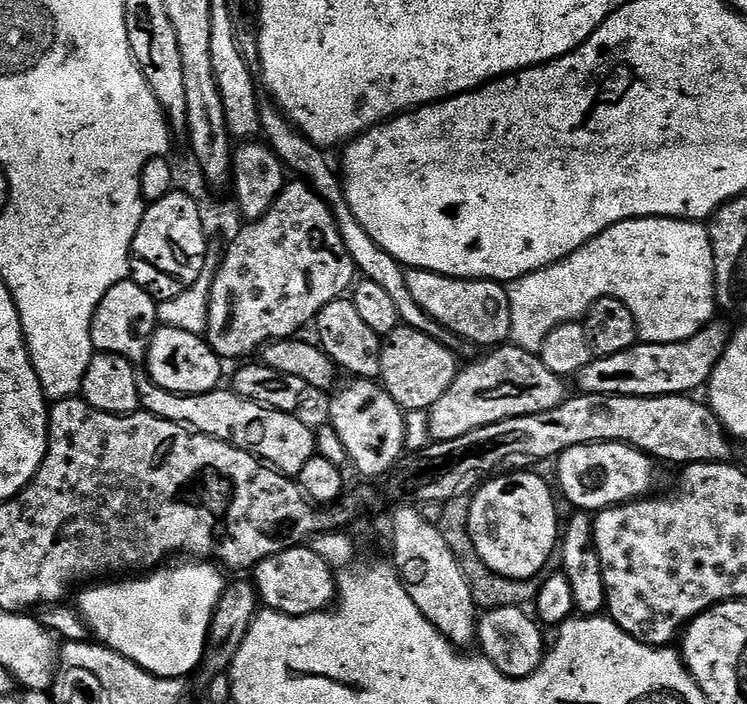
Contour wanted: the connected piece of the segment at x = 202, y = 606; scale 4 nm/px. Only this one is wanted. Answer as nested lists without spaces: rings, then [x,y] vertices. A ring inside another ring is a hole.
[[[180,562],[135,578],[93,583],[85,587],[78,605],[85,629],[99,643],[167,680],[188,678],[200,660],[202,664],[210,644],[212,616],[226,587],[225,573],[215,563],[176,563]]]

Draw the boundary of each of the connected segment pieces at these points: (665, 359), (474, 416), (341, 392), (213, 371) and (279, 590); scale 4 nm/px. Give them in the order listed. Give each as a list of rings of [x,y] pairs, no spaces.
[[[708,324],[694,338],[669,344],[637,342],[630,350],[613,356],[597,356],[574,377],[585,396],[682,396],[696,394],[712,379],[714,370],[728,349],[730,331],[724,324]]]
[[[500,346],[495,350],[489,351],[487,354],[484,354],[484,357],[482,357],[481,360],[475,360],[476,359],[473,359],[471,361],[473,364],[470,365],[469,368],[461,367],[459,371],[457,371],[454,382],[450,382],[450,390],[446,390],[446,394],[442,394],[442,398],[438,398],[438,402],[434,402],[434,406],[427,409],[429,434],[433,441],[462,438],[462,434],[470,434],[470,430],[478,430],[482,426],[490,426],[494,422],[502,422],[506,418],[518,418],[519,416],[525,416],[526,414],[542,414],[546,410],[554,410],[566,399],[566,391],[564,392],[565,381],[558,374],[546,370],[546,366],[540,361],[539,355],[535,352],[527,352],[526,350],[522,350],[515,346]]]
[[[352,378],[347,382],[349,384],[345,388],[337,387],[331,393],[333,396],[328,404],[327,423],[338,434],[338,438],[342,438],[342,446],[346,446],[351,467],[356,467],[364,476],[384,476],[401,463],[406,452],[405,409],[394,402],[394,398],[390,398],[390,394],[377,381]]]
[[[163,326],[156,330],[148,344],[146,372],[159,388],[167,392],[177,392],[179,396],[197,396],[217,391],[221,387],[220,375],[223,374],[225,365],[222,357],[208,345],[203,335]]]
[[[307,546],[282,549],[256,565],[254,575],[256,591],[263,607],[282,612],[285,616],[308,616],[311,612],[323,612],[338,596],[338,580],[334,570]]]

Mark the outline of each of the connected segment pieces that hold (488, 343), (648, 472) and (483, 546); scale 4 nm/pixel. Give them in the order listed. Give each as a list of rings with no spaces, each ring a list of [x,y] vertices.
[[[408,268],[404,273],[406,290],[414,302],[446,330],[468,341],[473,346],[481,344],[484,350],[503,345],[512,335],[510,298],[507,287],[495,280],[463,280],[457,276],[443,276],[430,270]]]
[[[583,444],[582,446],[574,446],[570,450],[566,450],[555,461],[556,476],[560,479],[559,491],[571,502],[576,510],[583,510],[589,514],[595,514],[604,511],[605,508],[610,508],[618,504],[626,504],[633,500],[638,500],[647,497],[653,491],[652,488],[652,467],[654,461],[652,457],[647,456],[644,452],[639,452],[637,448],[631,448],[629,444]]]
[[[512,472],[509,476],[496,476],[493,480],[486,481],[485,484],[477,490],[476,497],[472,500],[472,505],[469,503],[466,508],[468,513],[468,534],[475,555],[480,556],[482,562],[486,566],[490,566],[490,570],[494,570],[503,576],[508,576],[512,580],[530,580],[539,577],[541,575],[539,572],[542,571],[543,568],[547,569],[549,567],[550,561],[553,559],[554,553],[558,548],[558,521],[555,516],[553,493],[553,485],[551,488],[536,472]]]

